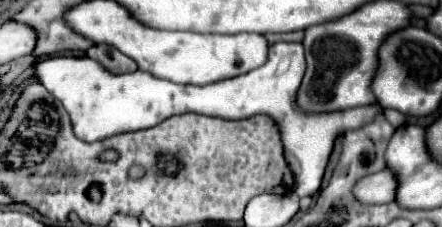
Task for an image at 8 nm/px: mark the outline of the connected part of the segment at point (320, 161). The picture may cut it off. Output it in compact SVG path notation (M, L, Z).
M275 43L269 47L265 65L233 79L217 81L211 85L175 85L165 79L151 77L149 73L125 73L113 75L97 61L89 57L49 57L37 61L35 75L39 83L57 97L67 109L77 139L95 143L107 137L155 127L171 115L185 111L221 117L221 119L245 119L251 115L269 115L280 127L285 147L285 159L293 171L293 191L299 197L313 195L321 187L321 179L327 167L327 159L333 149L333 141L339 133L357 129L370 123L380 111L378 104L355 107L333 113L307 115L295 109L295 93L305 73L305 57L301 43Z

